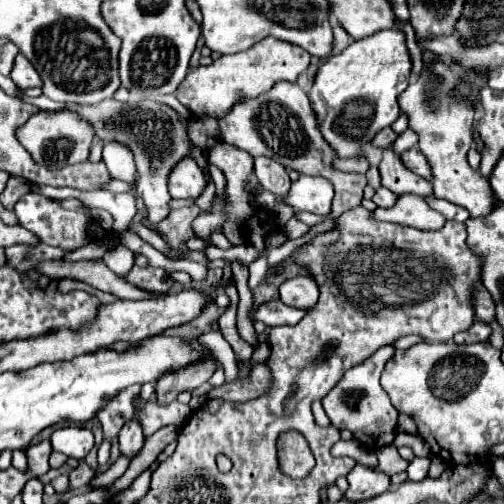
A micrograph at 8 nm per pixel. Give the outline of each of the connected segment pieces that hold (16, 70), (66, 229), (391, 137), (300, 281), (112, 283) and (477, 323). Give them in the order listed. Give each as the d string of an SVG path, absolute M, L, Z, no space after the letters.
M17 54L15 58L15 66L11 70L11 80L19 86L19 88L35 88L35 86L41 86L41 78L37 74L37 70L33 68L33 64L23 56L23 54Z
M29 192L17 200L15 214L17 214L19 224L23 228L27 228L29 232L33 232L43 244L59 246L61 250L69 250L69 252L89 244L87 230L93 226L93 218L89 214L85 214L83 210L65 210L59 204L59 200L51 200L51 198L45 198L41 194Z
M385 128L385 130L381 130L381 132L375 134L373 146L377 146L377 148L389 148L395 142L395 138L397 138L397 134L391 128Z
M297 276L297 278L291 278L291 280L285 280L281 286L279 286L279 294L281 294L281 300L289 306L297 306L297 308L313 308L319 300L319 286L313 278L309 276Z
M53 260L53 262L43 262L39 264L39 272L59 280L59 278L75 278L75 280L83 280L103 292L113 294L115 298L125 298L125 300L133 300L133 298L149 298L151 294L145 294L141 290L137 290L135 286L127 284L125 278L119 278L117 274L113 274L103 260L83 260L83 262L63 262L63 260Z
M473 320L473 324L469 326L469 330L463 330L459 334L453 336L453 340L457 344L475 344L475 342L485 342L491 336L491 326L487 322L481 320Z

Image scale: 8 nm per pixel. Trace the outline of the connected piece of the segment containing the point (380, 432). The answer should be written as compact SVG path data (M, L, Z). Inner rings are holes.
M383 346L375 354L371 354L365 362L357 364L345 376L341 382L321 400L323 410L327 412L331 424L339 430L349 430L355 440L359 440L367 450L379 450L383 446L393 444L395 440L395 426L397 426L397 410L389 402L389 396L379 384L381 372L385 368L385 362L393 356L391 346Z

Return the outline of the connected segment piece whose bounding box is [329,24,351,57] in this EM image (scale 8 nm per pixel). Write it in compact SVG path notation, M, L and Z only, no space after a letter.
M336 24L333 28L334 47L329 57L341 53L350 43L349 35L340 24Z

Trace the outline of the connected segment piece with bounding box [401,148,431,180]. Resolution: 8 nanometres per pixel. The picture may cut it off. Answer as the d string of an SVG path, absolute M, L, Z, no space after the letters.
M411 148L411 150L403 152L403 154L401 154L401 162L403 162L403 164L405 164L405 166L411 170L411 172L419 174L421 178L425 178L425 180L431 180L429 162L427 162L427 158L423 158L423 156L419 154L419 150Z

